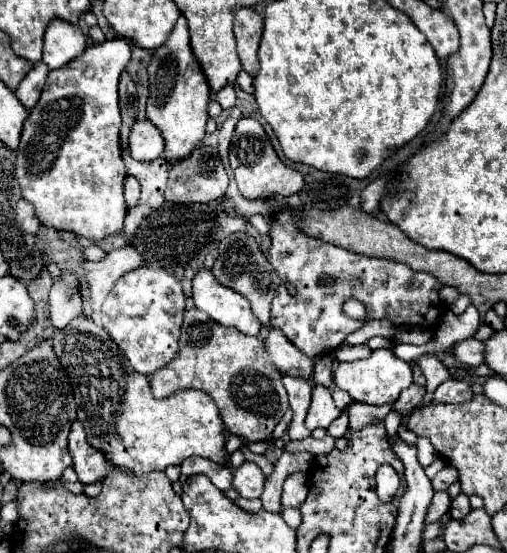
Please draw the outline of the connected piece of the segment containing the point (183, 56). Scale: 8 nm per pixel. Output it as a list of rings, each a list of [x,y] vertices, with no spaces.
[[[180,19],[174,25],[174,31],[168,35],[166,43],[158,47],[148,65],[150,75],[150,97],[148,97],[148,119],[160,129],[166,151],[164,157],[170,163],[176,163],[192,153],[196,143],[200,143],[206,135],[208,121],[208,103],[210,103],[210,85],[206,83],[206,75],[202,75],[202,67],[198,67],[198,59],[190,51],[190,37],[186,19]]]

